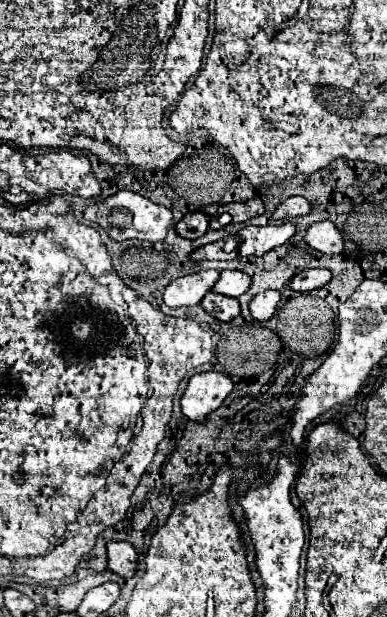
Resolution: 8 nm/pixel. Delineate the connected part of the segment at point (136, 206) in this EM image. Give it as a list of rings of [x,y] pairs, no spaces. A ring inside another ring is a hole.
[[[118,191],[98,203],[92,203],[84,211],[84,219],[98,223],[110,239],[126,241],[126,239],[146,239],[146,241],[160,241],[166,237],[166,231],[172,223],[172,211],[164,205],[152,203],[150,199],[132,193],[132,191]]]

